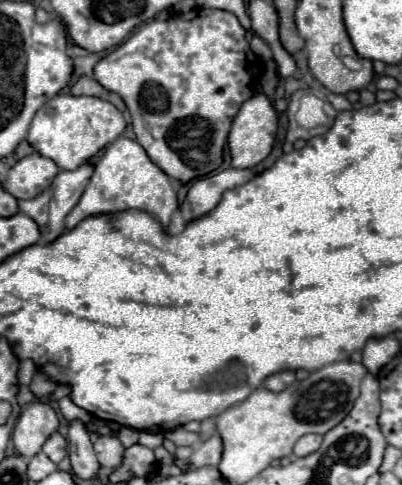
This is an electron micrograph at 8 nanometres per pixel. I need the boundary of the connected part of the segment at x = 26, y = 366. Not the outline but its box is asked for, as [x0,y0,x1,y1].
[19,360,37,384]

